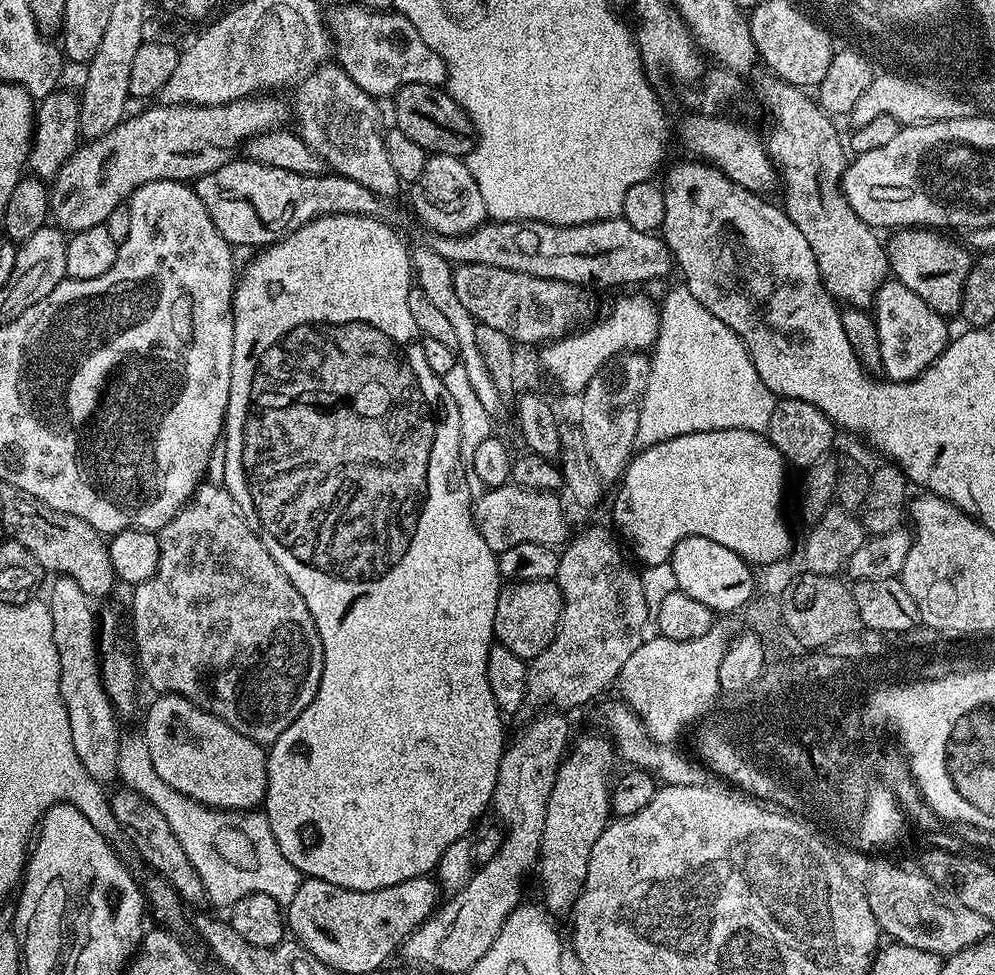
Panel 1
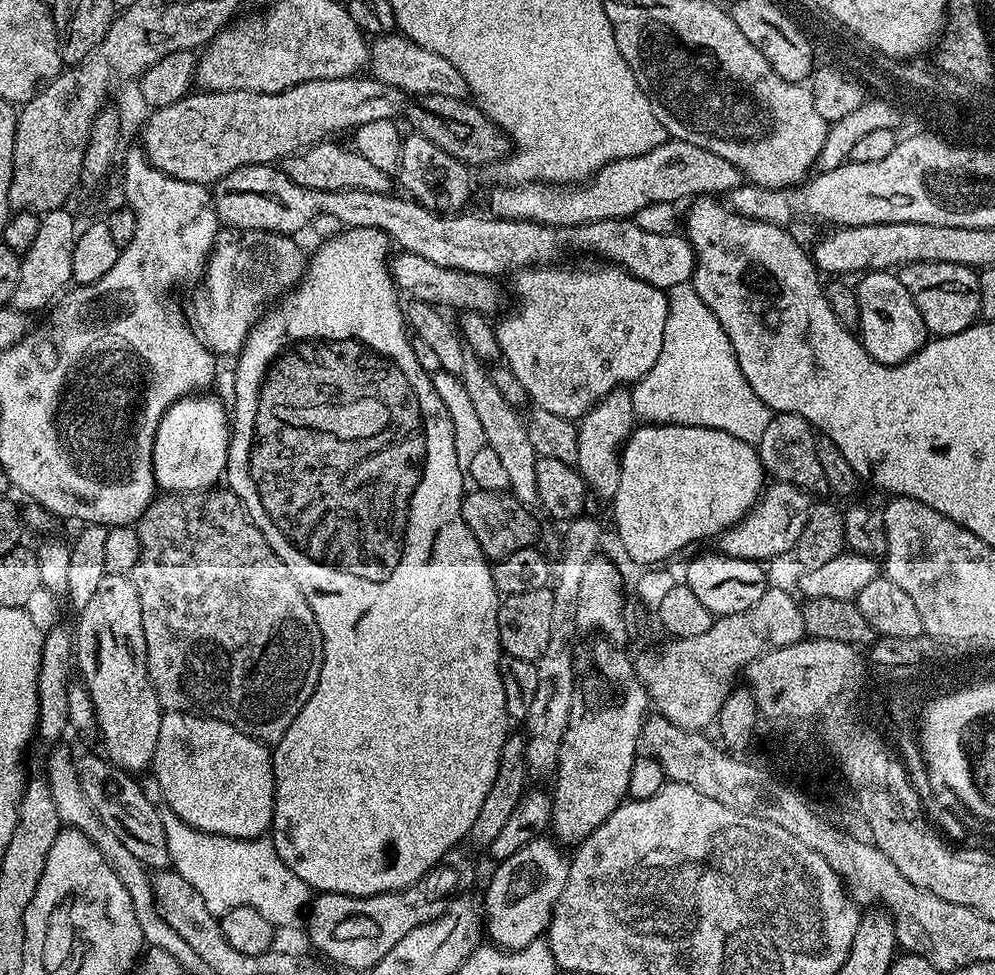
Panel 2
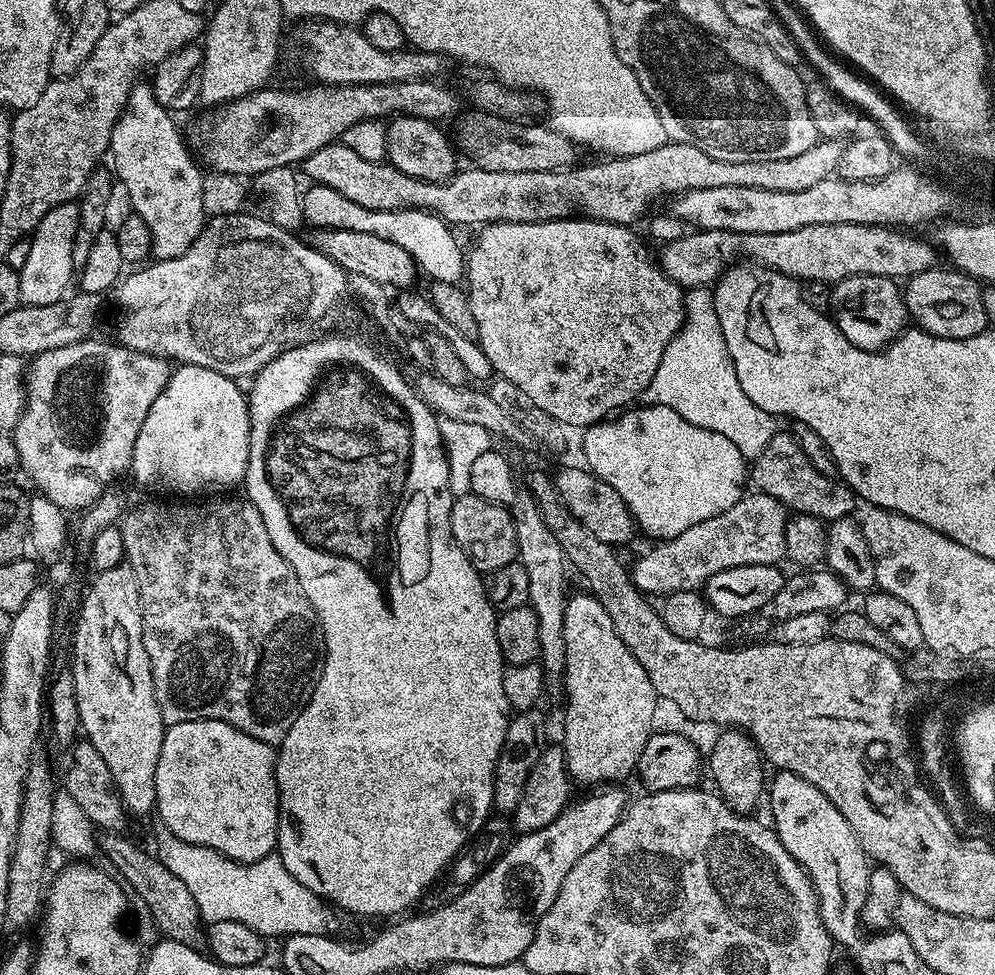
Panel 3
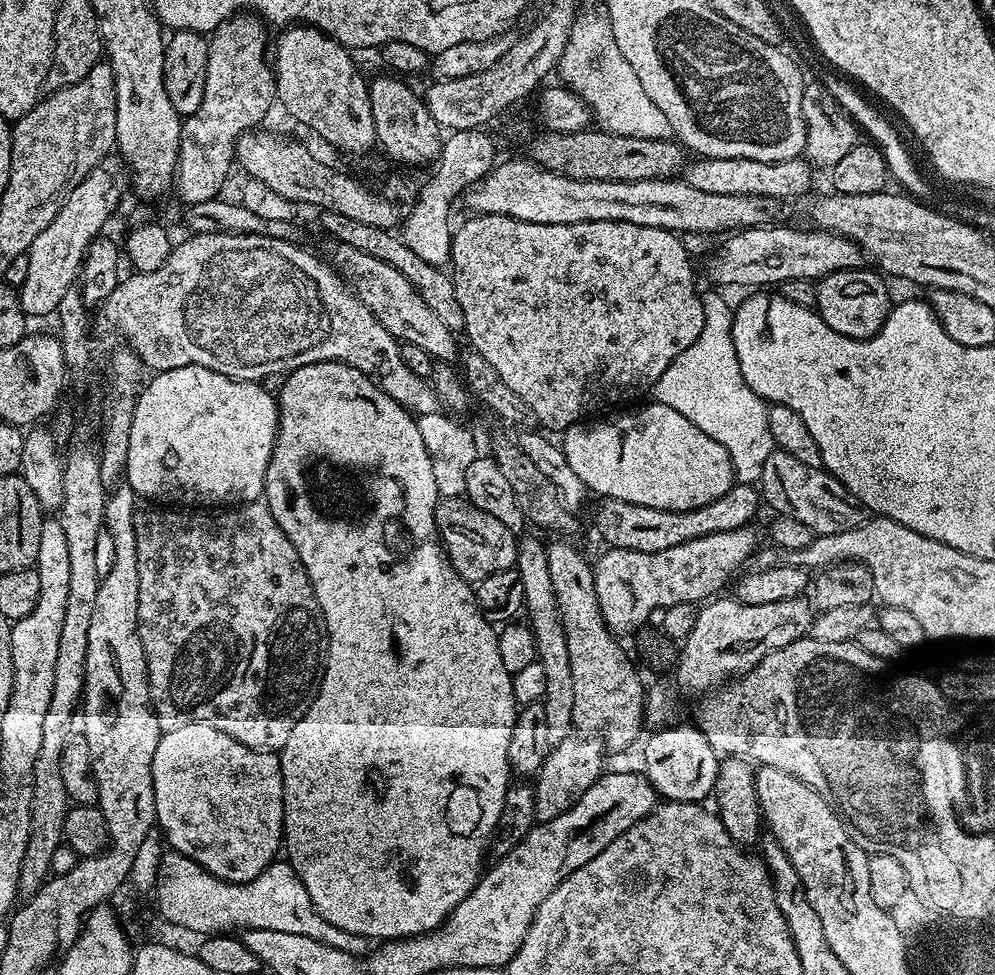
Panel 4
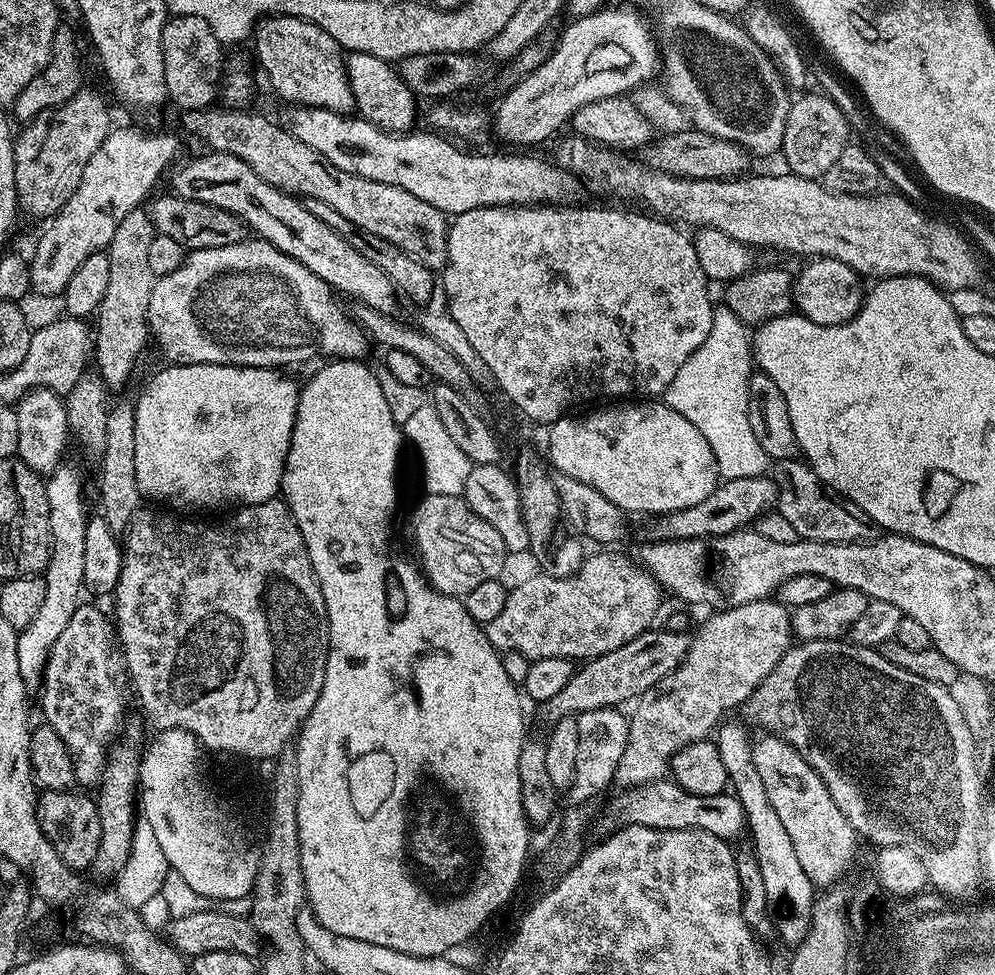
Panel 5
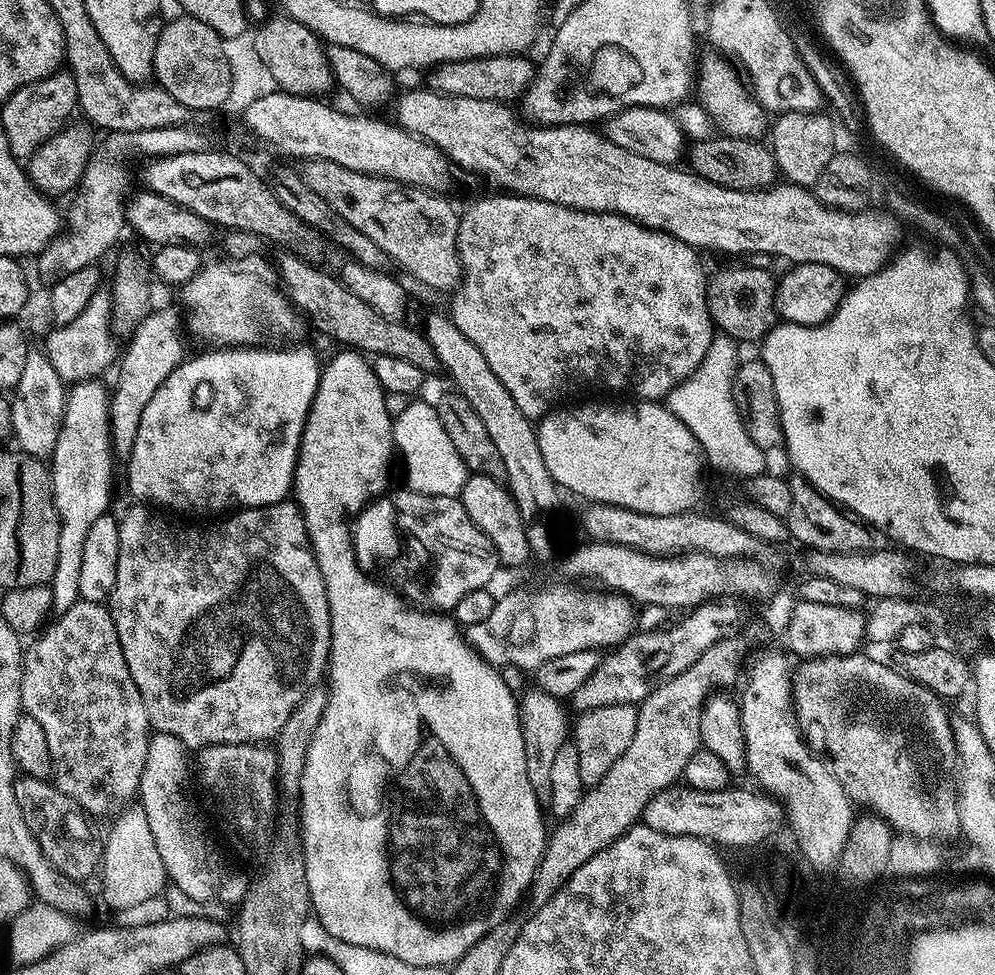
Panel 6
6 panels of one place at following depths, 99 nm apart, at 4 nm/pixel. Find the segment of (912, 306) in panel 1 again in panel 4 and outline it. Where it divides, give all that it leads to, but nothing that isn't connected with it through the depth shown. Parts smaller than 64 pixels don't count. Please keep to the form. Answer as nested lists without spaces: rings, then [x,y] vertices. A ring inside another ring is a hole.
[[[867,267],[842,270],[824,277],[816,284],[815,311],[820,313],[830,330],[855,340],[868,340],[878,334],[894,303],[893,297],[888,297],[888,288],[884,285],[885,277],[875,271],[868,271]]]

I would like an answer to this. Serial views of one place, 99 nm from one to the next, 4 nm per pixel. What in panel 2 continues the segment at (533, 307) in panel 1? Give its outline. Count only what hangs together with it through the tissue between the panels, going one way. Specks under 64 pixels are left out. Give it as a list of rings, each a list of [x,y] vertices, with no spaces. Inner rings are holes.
[[[409,252],[397,253],[390,262],[392,278],[397,287],[408,292],[415,300],[425,301],[444,308],[454,306],[459,311],[492,313],[500,302],[499,284],[493,277],[470,274],[466,271],[454,271],[453,268],[440,267]]]

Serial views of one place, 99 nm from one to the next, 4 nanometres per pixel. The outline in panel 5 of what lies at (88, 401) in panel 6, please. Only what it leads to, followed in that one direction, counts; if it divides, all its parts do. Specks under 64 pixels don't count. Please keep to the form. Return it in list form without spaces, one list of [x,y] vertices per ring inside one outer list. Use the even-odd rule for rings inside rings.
[[[60,466],[46,482],[46,498],[48,499],[48,538],[50,547],[48,550],[48,564],[42,573],[46,582],[46,599],[38,610],[38,615],[30,626],[19,629],[16,645],[18,646],[18,670],[22,674],[24,687],[29,690],[39,689],[40,681],[44,675],[44,667],[48,661],[48,651],[52,644],[58,642],[58,634],[66,630],[66,622],[70,622],[74,610],[82,603],[82,569],[84,569],[84,539],[86,539],[86,526],[90,519],[90,511],[84,505],[84,484],[80,481],[80,472],[76,468]]]

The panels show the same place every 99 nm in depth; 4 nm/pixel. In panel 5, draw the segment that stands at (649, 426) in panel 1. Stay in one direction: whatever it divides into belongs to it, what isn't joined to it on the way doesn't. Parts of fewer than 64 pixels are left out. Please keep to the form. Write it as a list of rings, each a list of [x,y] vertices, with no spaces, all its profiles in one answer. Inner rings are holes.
[[[716,306],[712,310],[712,325],[706,342],[682,362],[682,370],[674,374],[674,382],[662,393],[663,403],[678,410],[682,418],[694,422],[706,442],[714,445],[716,471],[724,480],[763,476],[770,468],[762,442],[758,442],[754,430],[750,430],[748,377],[753,371],[749,329],[727,306]]]

